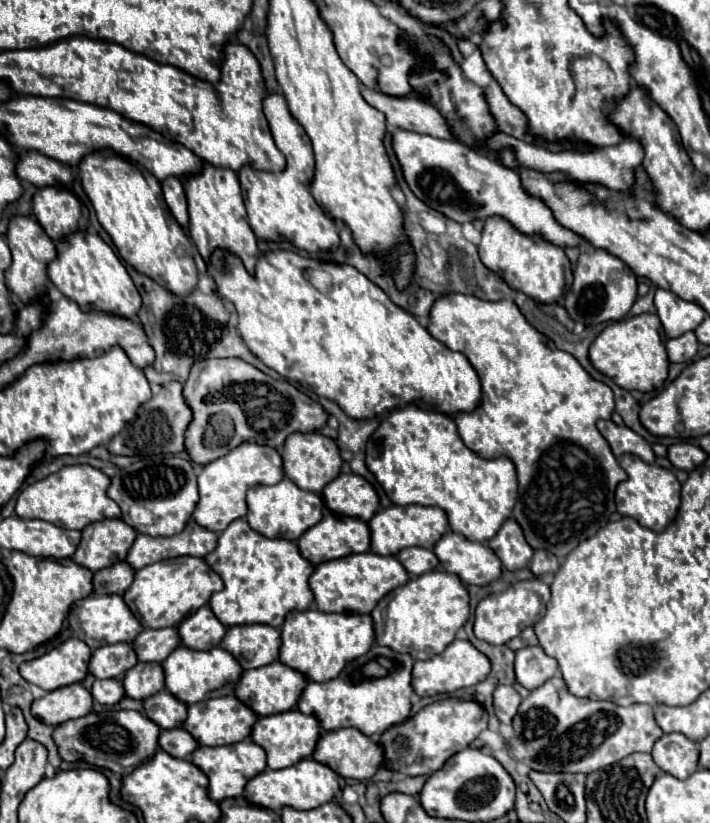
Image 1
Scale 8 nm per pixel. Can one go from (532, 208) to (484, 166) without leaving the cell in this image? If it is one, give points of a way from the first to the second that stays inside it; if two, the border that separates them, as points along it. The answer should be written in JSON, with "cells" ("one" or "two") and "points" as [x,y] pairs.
{"cells":"one","points":[[503,188]]}

